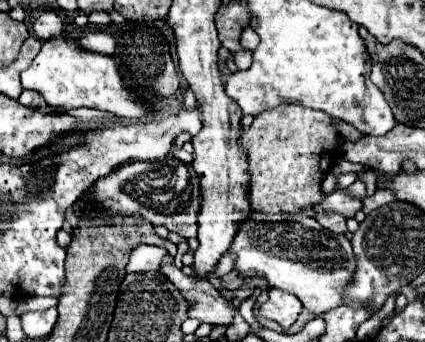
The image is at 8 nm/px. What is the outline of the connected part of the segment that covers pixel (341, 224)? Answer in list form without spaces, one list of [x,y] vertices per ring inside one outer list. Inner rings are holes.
[[[320,213],[316,215],[316,221],[320,225],[324,225],[328,231],[334,231],[334,233],[346,233],[348,227],[346,227],[346,219],[342,215],[330,215],[330,213]]]

